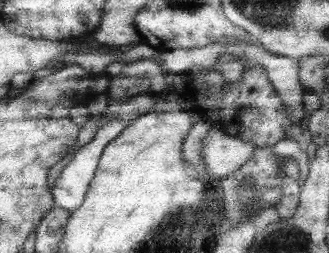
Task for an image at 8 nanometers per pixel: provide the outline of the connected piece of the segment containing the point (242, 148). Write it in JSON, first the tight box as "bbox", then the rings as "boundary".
{"bbox":[203,127,257,181],"boundary":[[[217,127],[209,131],[209,137],[205,139],[205,145],[203,145],[203,157],[209,167],[211,181],[225,179],[235,171],[243,169],[245,165],[249,165],[255,153],[257,153],[257,147],[253,143],[231,137]]]}

